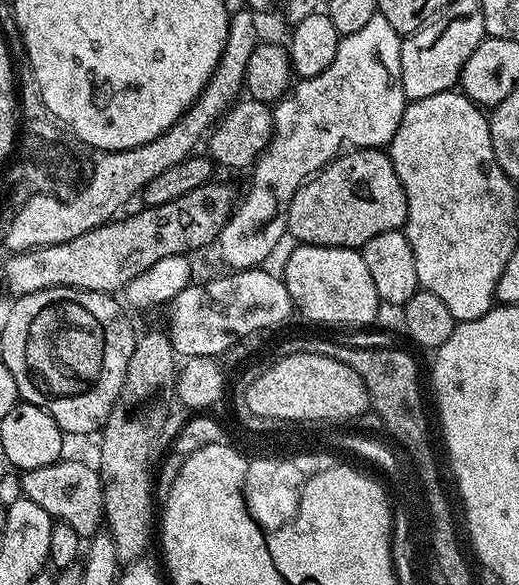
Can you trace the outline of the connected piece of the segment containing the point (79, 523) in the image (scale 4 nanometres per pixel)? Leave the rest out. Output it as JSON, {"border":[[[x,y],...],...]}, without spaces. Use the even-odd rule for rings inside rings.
{"border":[[[59,461],[52,465],[44,465],[40,469],[21,472],[21,494],[28,501],[36,501],[36,505],[40,505],[44,509],[44,513],[48,513],[51,519],[59,523],[66,523],[72,529],[76,529],[76,533],[80,536],[89,537],[99,530],[98,522],[100,525],[104,519],[102,509],[102,479],[98,476],[97,470],[91,464],[89,467],[86,463],[66,462]]]}

